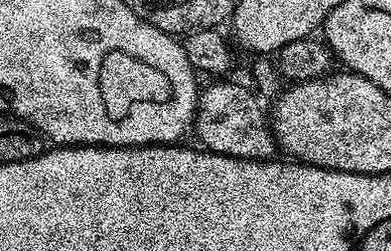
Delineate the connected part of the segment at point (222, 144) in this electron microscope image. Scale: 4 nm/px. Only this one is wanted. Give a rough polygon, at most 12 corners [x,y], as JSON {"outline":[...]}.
{"outline":[[226,81],[199,95],[194,134],[211,153],[271,159],[259,97]]}

